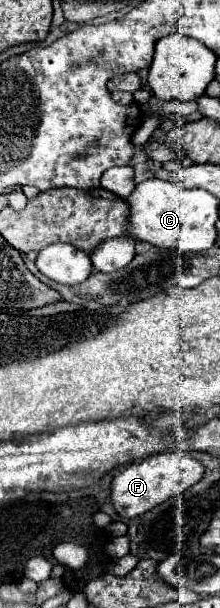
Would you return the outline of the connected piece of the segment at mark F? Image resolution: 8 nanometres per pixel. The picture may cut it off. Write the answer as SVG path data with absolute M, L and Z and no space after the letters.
M158 453L142 461L134 461L124 471L120 471L112 481L112 505L120 517L138 517L166 499L190 489L204 475L204 467L188 453Z

